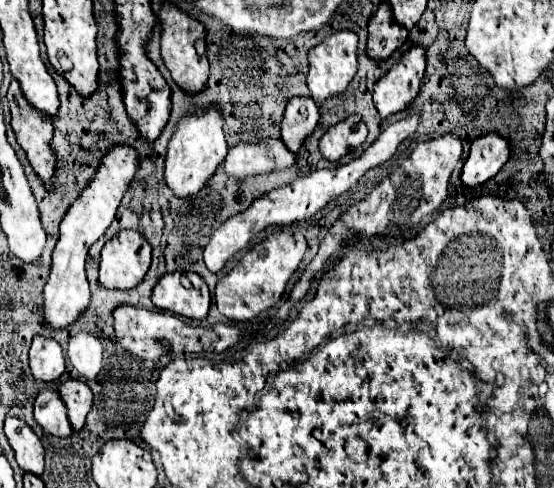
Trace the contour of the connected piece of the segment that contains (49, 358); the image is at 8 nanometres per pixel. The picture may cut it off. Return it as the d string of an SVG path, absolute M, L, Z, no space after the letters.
M36 336L30 348L30 368L36 380L44 382L58 380L66 370L60 344L54 338Z

